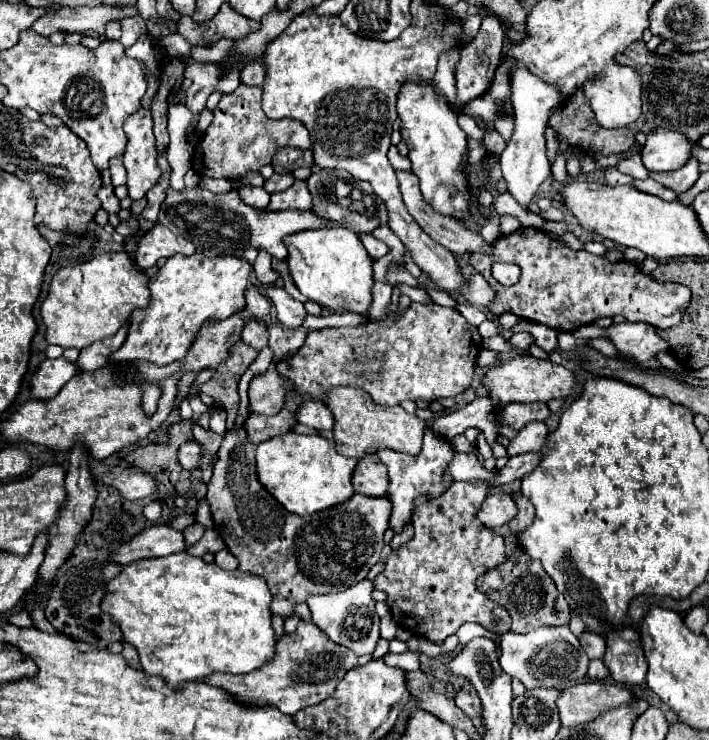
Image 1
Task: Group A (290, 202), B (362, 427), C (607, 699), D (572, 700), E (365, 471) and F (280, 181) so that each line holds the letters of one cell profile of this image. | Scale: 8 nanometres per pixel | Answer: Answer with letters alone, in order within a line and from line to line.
A
B
C D
E
F

